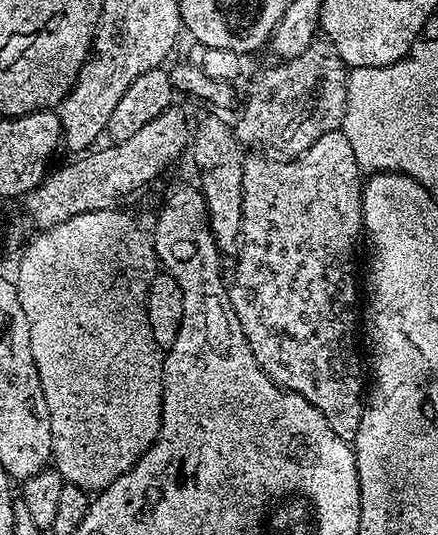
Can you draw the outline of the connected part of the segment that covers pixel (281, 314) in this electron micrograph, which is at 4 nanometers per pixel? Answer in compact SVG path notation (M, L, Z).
M337 129L325 132L317 144L290 160L251 152L244 157L243 164L242 237L233 262L235 279L229 282L237 320L263 371L283 389L305 396L329 420L329 428L341 440L354 443L365 405L365 362L359 359L361 294L359 298L359 286L355 283L355 253L365 234L365 178L353 154L353 144L349 144L342 129Z

